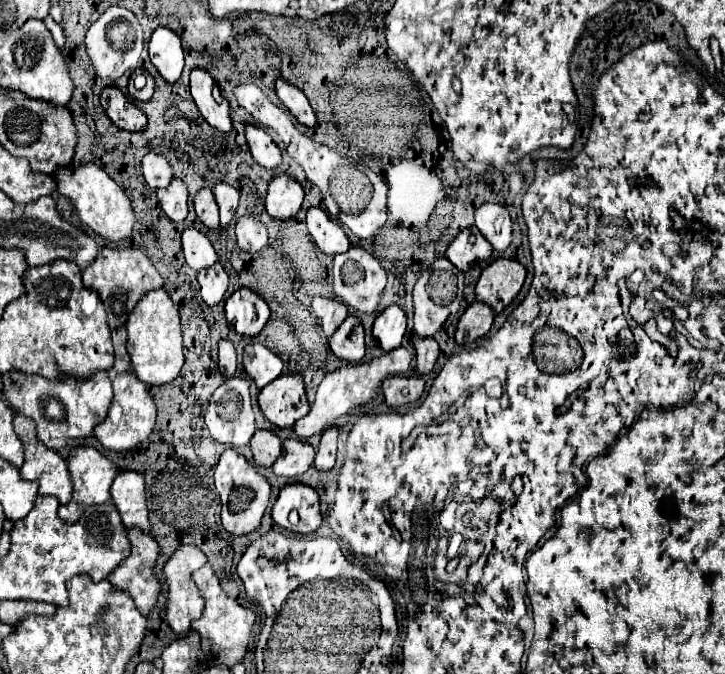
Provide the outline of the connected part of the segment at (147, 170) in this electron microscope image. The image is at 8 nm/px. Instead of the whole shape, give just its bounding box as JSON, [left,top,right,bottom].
[142,153,172,189]

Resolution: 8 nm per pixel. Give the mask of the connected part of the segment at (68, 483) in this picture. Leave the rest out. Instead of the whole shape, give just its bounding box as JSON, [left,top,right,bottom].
[20,441,72,503]

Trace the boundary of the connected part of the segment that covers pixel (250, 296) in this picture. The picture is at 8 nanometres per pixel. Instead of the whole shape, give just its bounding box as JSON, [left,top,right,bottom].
[226,287,270,337]

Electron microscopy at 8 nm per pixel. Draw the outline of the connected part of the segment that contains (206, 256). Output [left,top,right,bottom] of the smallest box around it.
[182,227,218,271]

